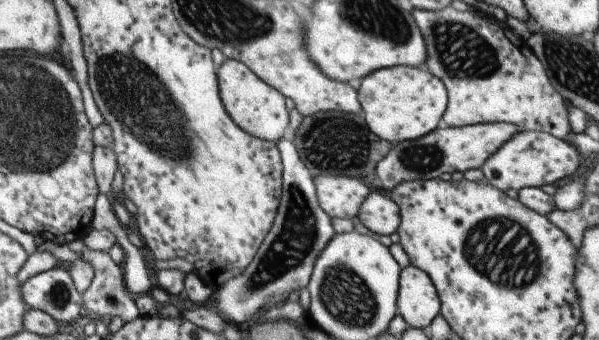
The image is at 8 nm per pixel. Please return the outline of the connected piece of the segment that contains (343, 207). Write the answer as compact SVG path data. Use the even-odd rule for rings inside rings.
M313 176L315 193L320 208L332 218L350 219L372 188L358 179L347 176Z

